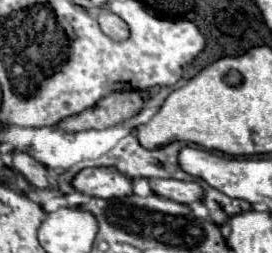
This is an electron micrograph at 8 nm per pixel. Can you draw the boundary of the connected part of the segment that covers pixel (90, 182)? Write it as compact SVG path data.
M114 166L82 170L74 180L74 188L88 196L96 196L96 198L134 194L132 180Z

